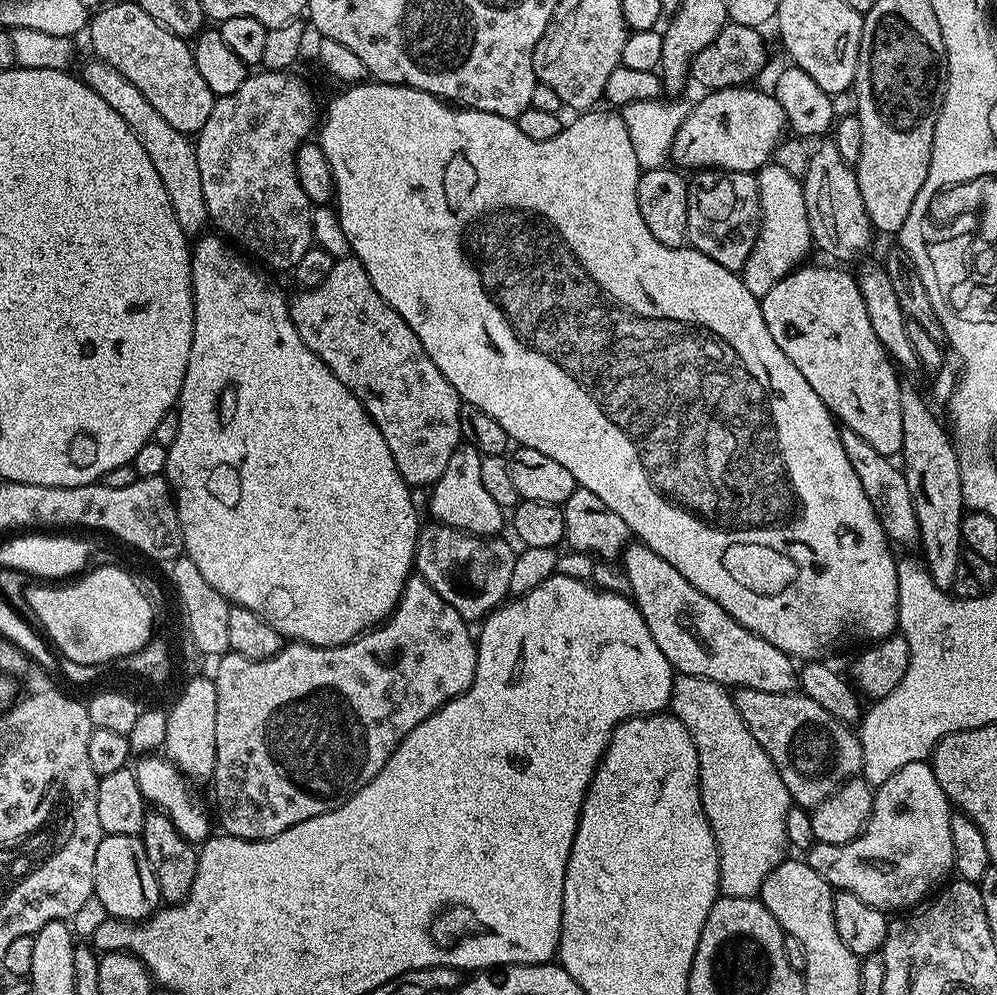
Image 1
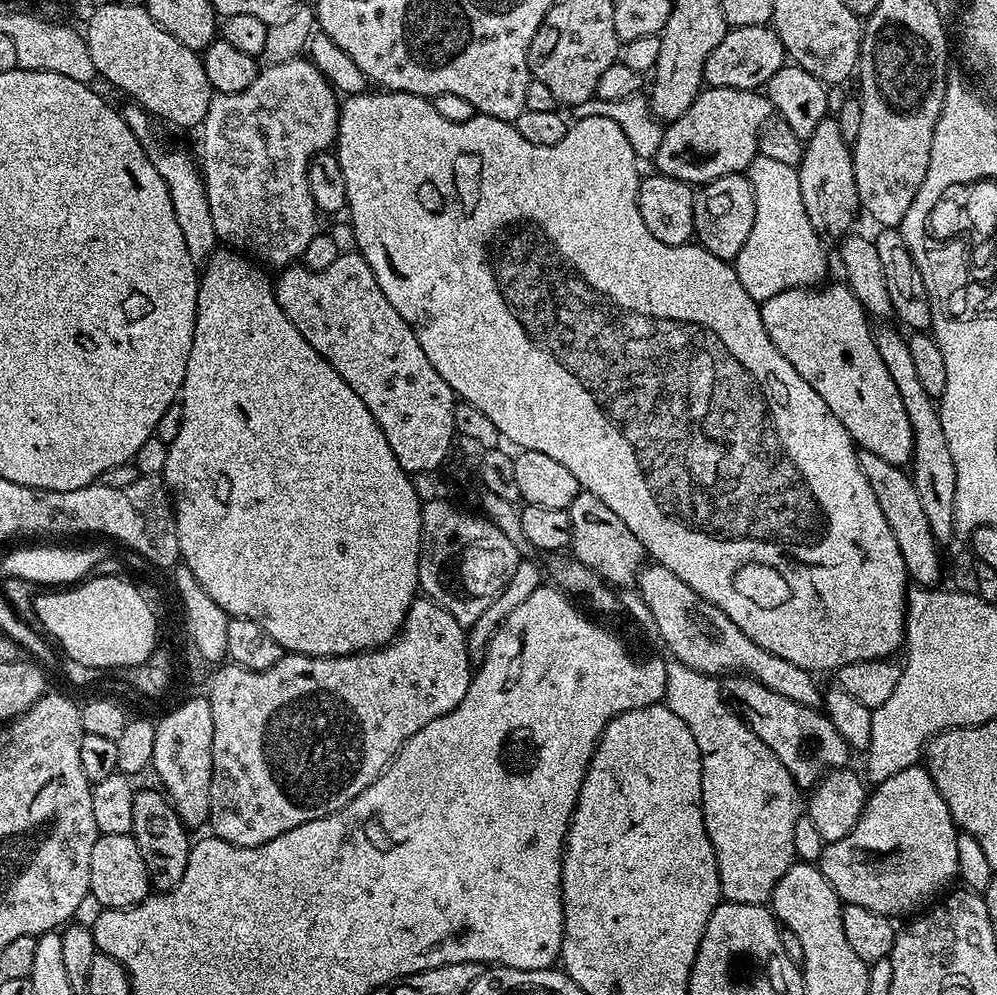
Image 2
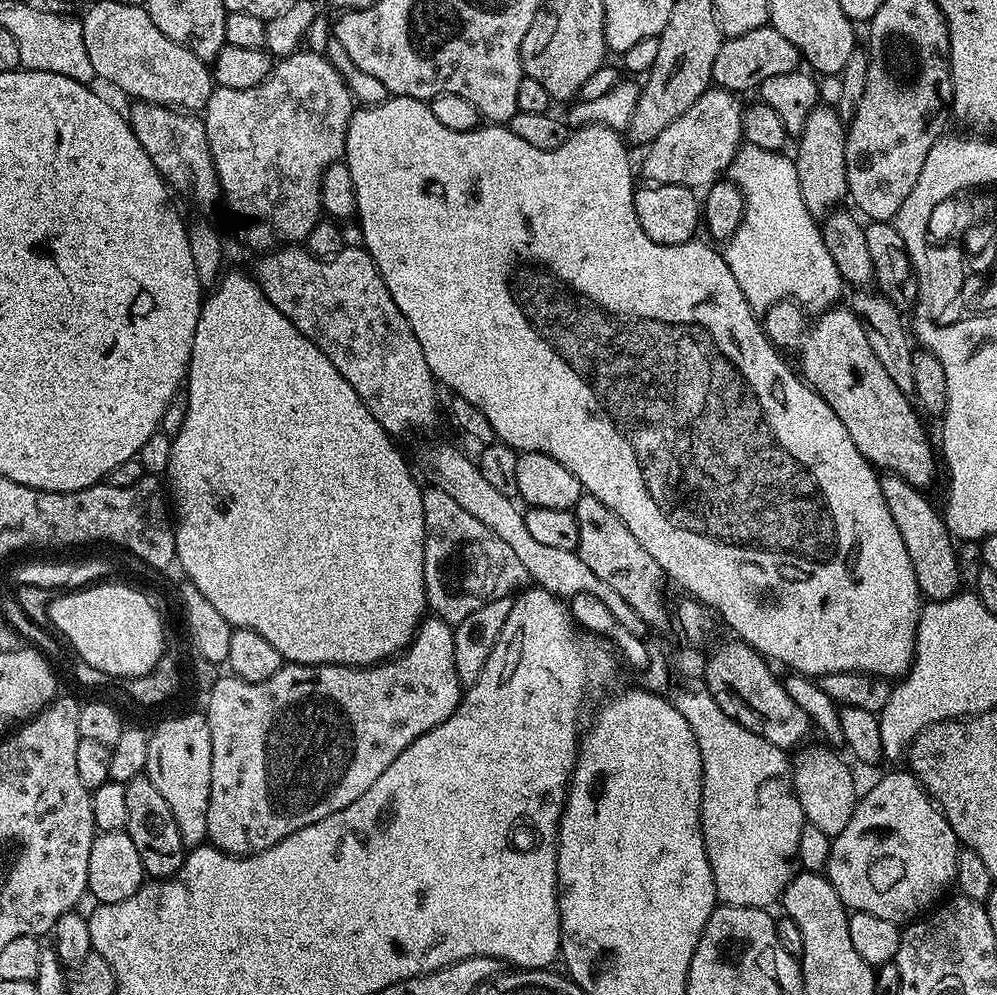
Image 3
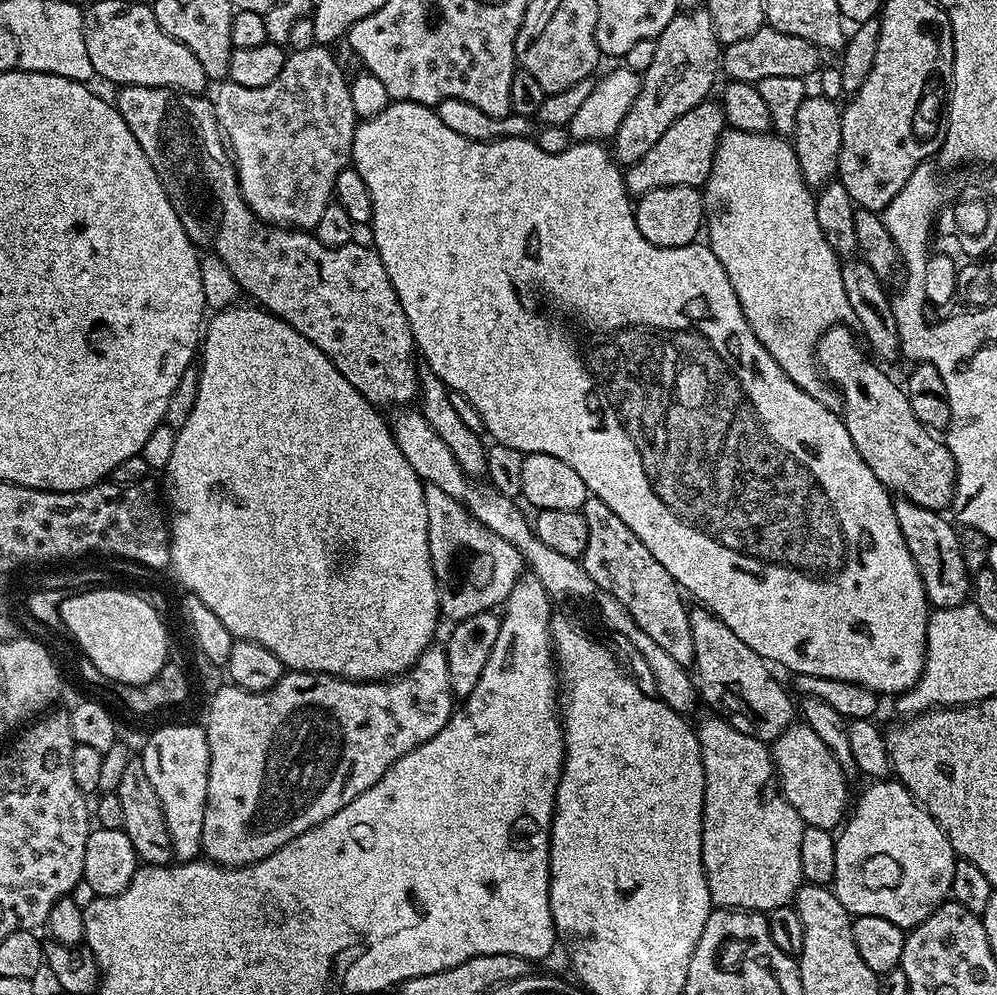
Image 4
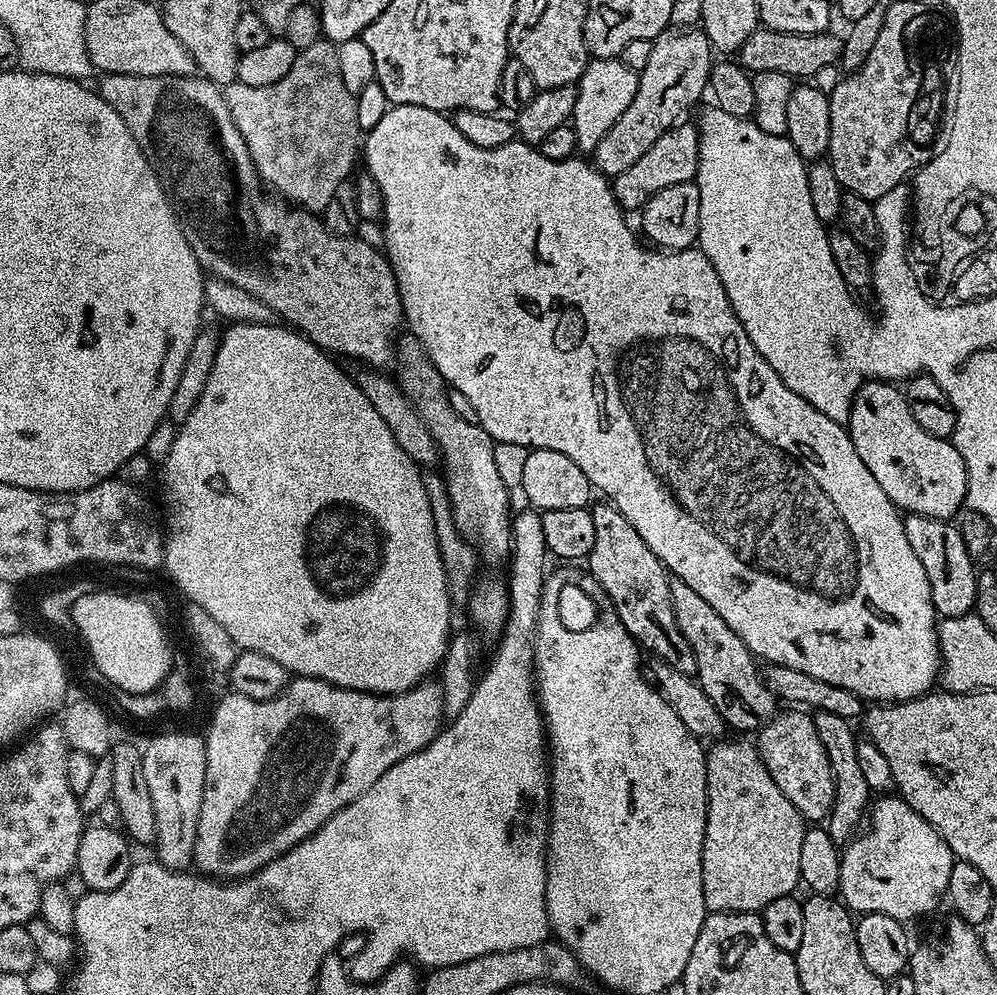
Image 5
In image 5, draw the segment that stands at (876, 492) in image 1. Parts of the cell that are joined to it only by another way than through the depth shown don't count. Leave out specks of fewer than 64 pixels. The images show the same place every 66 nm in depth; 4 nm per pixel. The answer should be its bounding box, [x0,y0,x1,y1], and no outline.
[904,514,977,618]

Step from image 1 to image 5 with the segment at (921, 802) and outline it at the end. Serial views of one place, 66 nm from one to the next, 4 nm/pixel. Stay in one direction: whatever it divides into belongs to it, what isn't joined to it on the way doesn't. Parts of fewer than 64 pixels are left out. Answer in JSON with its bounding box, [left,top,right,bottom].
[838,794,954,922]

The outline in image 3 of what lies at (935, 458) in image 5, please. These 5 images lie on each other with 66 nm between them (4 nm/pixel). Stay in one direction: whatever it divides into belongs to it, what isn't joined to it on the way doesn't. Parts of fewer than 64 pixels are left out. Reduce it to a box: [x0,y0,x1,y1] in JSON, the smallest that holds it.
[799,307,934,486]

